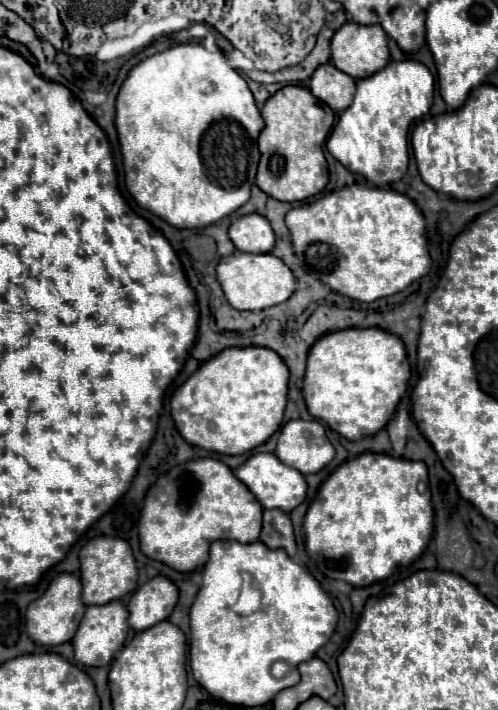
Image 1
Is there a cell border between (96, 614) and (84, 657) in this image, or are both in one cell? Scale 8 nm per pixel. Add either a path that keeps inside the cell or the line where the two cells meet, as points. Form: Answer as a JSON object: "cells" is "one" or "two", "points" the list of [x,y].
{"cells":"one","points":[[84,627]]}

